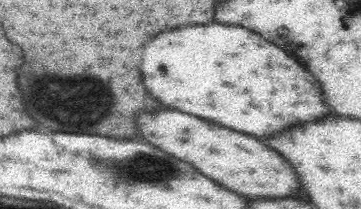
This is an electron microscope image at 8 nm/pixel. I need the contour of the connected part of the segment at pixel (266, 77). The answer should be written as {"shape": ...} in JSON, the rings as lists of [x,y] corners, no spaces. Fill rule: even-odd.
{"shape":[[[208,23],[208,25],[188,25],[156,35],[146,47],[142,57],[142,79],[148,93],[162,105],[178,109],[182,113],[192,113],[196,117],[208,119],[216,125],[228,127],[232,131],[264,137],[282,131],[292,125],[300,125],[312,119],[322,119],[330,111],[320,97],[320,89],[310,73],[296,65],[282,49],[264,41],[250,29],[236,25]]]}

